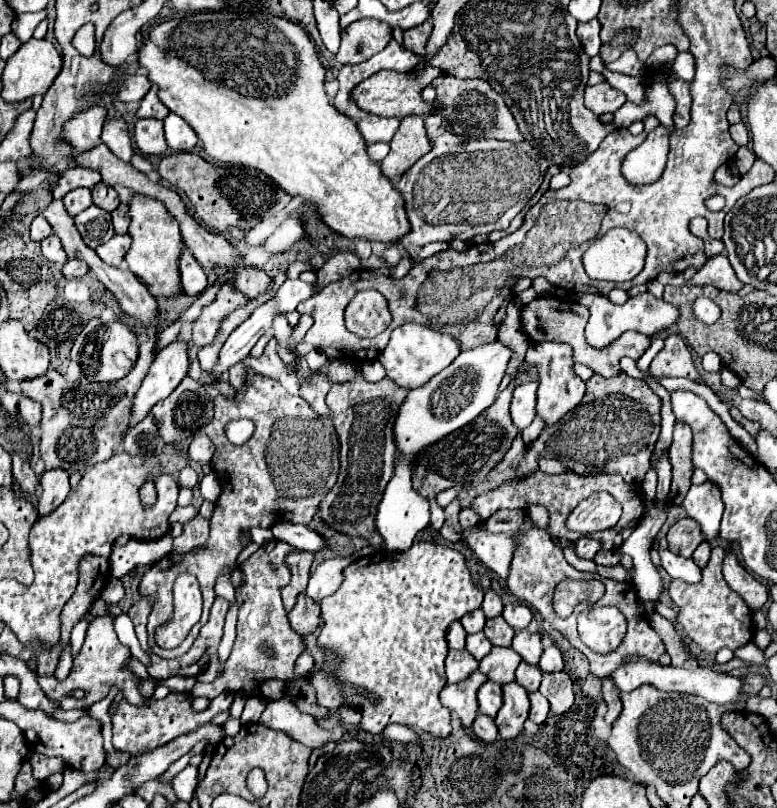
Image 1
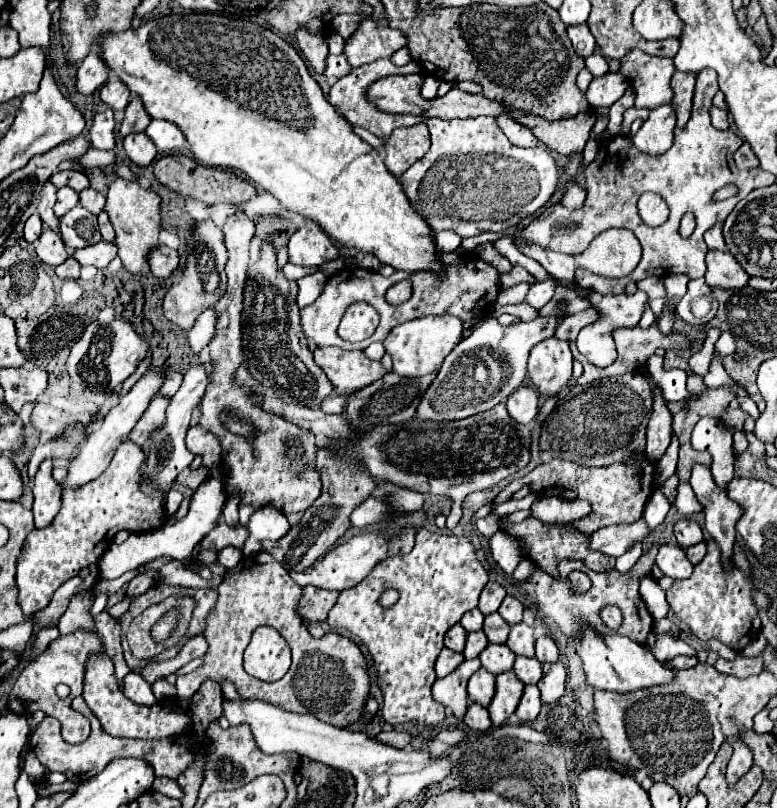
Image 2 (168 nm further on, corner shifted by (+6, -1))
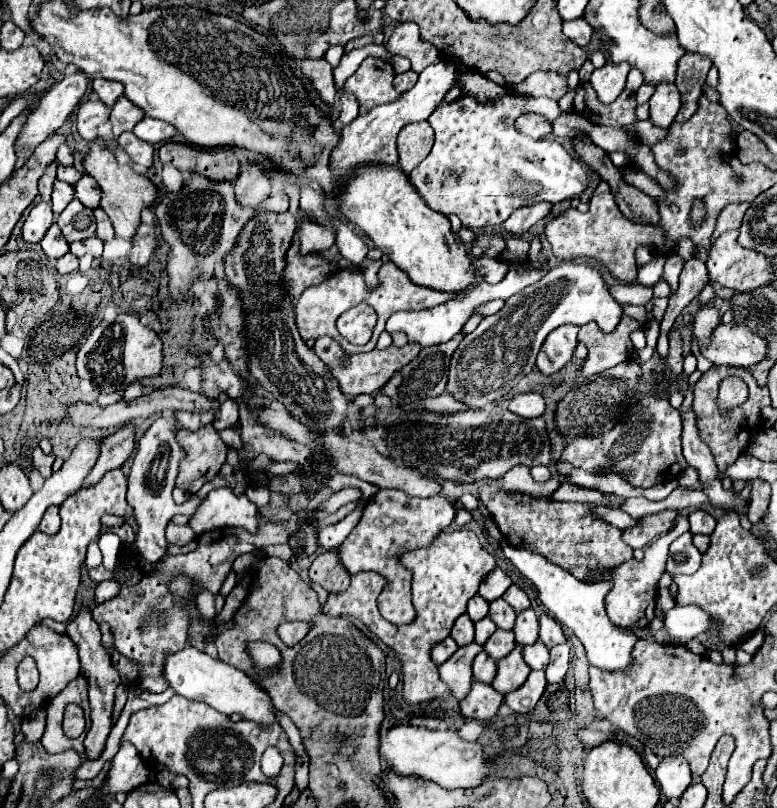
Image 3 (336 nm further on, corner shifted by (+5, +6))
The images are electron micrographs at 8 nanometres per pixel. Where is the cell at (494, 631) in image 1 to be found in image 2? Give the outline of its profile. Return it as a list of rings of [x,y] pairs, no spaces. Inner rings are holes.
[[[492,613],[486,617],[482,631],[486,633],[490,643],[506,643],[508,633],[510,633],[510,625],[498,613]]]

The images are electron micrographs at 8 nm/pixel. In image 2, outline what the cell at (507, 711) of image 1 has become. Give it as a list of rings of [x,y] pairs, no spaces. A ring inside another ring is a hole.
[[[514,671],[496,675],[496,695],[492,697],[492,703],[488,705],[494,727],[504,725],[506,719],[516,711],[522,691],[524,691],[524,683],[514,675]]]

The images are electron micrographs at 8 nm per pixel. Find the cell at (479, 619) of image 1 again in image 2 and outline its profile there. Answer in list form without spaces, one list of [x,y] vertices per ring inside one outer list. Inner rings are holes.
[[[472,609],[468,613],[464,613],[460,625],[466,629],[466,631],[480,631],[482,629],[482,623],[484,623],[484,615],[480,609]]]

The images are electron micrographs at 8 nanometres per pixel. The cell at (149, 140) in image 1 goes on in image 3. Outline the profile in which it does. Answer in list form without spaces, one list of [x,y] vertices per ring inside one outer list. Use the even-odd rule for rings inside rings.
[[[123,132],[119,138],[117,138],[119,146],[129,154],[129,158],[135,162],[135,164],[141,164],[145,168],[149,168],[153,164],[153,152],[155,148],[143,140],[139,140],[133,132]]]

